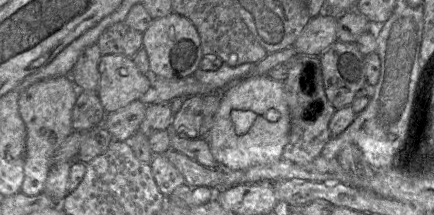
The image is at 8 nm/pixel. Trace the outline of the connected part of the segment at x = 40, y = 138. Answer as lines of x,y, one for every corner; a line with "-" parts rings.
59,76
36,82
20,93
19,114
26,127
26,148
24,158
24,180
21,192
27,196
37,196
44,191
44,185
52,167
55,151
74,131
72,129
72,109
78,90
70,76

